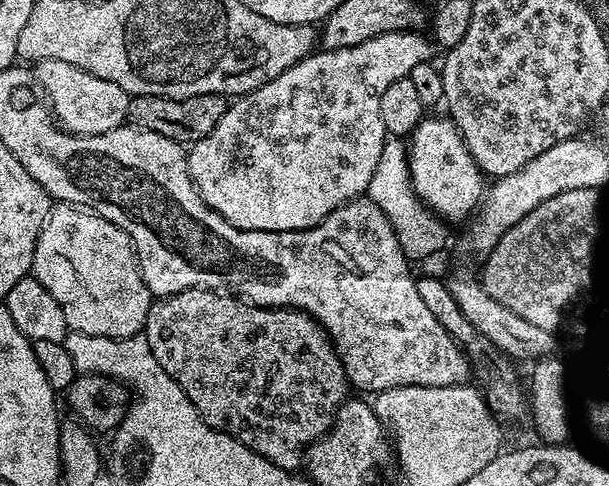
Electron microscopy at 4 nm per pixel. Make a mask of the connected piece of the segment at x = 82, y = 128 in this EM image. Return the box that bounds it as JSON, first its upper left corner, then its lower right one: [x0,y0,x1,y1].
[34,60,130,136]

